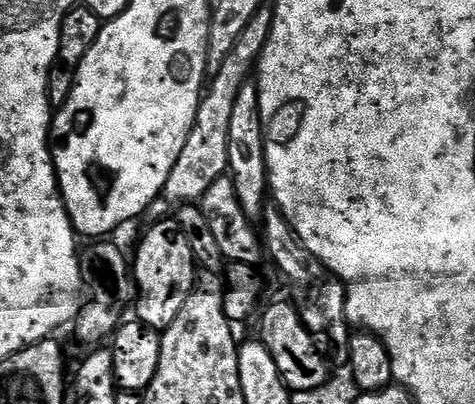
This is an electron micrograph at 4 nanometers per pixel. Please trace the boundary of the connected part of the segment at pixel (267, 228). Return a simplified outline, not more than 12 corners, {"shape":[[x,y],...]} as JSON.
{"shape":[[279,206],[262,238],[290,301],[333,363],[353,331],[344,283],[300,243]]}

